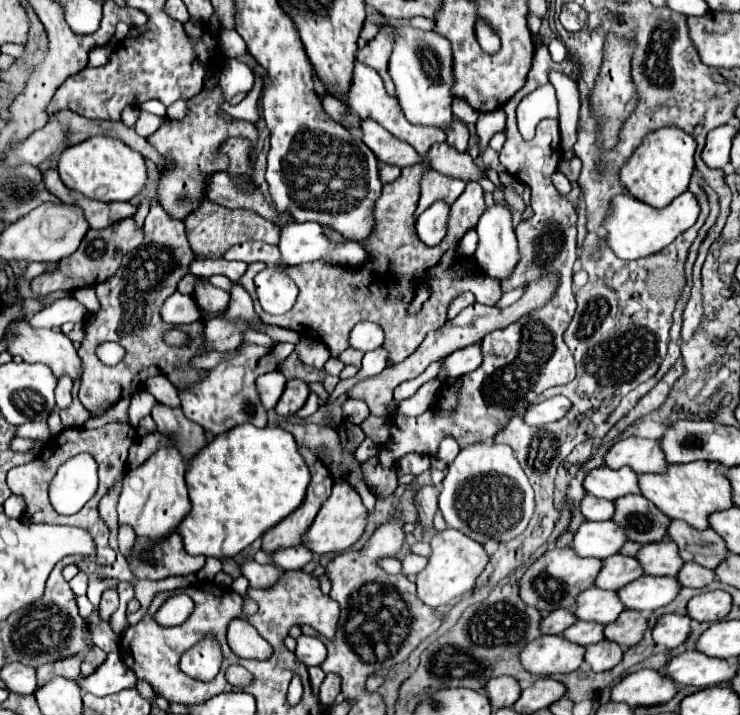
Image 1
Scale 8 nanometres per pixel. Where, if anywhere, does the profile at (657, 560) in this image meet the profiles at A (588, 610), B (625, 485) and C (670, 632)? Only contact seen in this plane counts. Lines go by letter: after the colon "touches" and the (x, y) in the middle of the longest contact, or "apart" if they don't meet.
A: apart
B: apart
C: apart

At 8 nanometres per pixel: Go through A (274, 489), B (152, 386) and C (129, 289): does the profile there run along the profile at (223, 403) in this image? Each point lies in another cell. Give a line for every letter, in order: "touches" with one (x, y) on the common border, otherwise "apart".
A: touches (242, 424)
B: touches (179, 398)
C: touches (195, 382)

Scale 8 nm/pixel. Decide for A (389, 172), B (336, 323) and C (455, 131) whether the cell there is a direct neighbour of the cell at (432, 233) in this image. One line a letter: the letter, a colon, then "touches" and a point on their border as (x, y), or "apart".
A: apart
B: touches (442, 239)
C: apart

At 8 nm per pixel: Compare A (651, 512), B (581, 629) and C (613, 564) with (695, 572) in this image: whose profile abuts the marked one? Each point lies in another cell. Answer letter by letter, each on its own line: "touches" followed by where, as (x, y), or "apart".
A: apart
B: apart
C: apart

